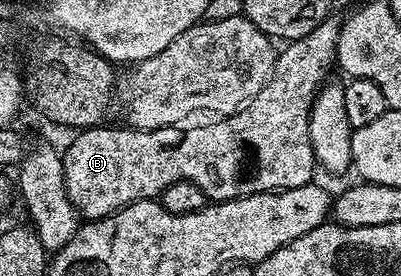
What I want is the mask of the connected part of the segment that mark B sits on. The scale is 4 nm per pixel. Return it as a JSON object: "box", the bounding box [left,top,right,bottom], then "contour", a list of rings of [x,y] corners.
{"box":[62,19,340,222],"contour":[[[334,19],[322,21],[317,27],[313,27],[313,31],[309,31],[309,35],[305,35],[296,41],[288,41],[278,50],[275,66],[271,72],[271,77],[265,83],[265,87],[261,87],[261,91],[257,91],[257,95],[253,100],[247,102],[237,113],[228,113],[220,116],[218,119],[211,119],[208,125],[195,125],[192,129],[183,130],[183,127],[166,125],[163,129],[133,129],[130,127],[122,127],[123,129],[107,129],[108,127],[96,127],[93,129],[85,129],[74,134],[75,137],[71,141],[68,149],[62,150],[63,170],[65,171],[65,191],[69,195],[69,199],[73,203],[73,207],[78,211],[80,218],[86,219],[88,222],[96,221],[102,217],[110,217],[112,213],[118,209],[124,209],[126,205],[132,205],[138,201],[150,201],[157,199],[165,191],[165,187],[169,187],[169,183],[177,183],[178,181],[188,181],[189,183],[197,183],[197,187],[201,187],[201,191],[205,191],[205,195],[212,202],[228,201],[229,199],[237,199],[245,195],[253,195],[254,193],[274,193],[293,187],[301,187],[302,185],[312,184],[312,177],[317,166],[313,153],[313,147],[310,145],[309,139],[309,119],[310,109],[313,107],[314,99],[318,95],[320,89],[332,75],[331,68],[334,70],[337,65],[335,52],[339,43],[339,27],[340,22]]]}

